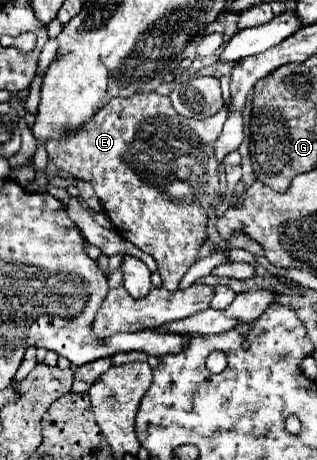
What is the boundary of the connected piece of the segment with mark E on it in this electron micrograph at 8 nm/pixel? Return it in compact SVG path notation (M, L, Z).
M136 93L126 99L112 99L82 127L78 135L72 135L62 143L50 141L46 151L58 169L76 179L94 183L92 187L102 201L104 213L114 223L114 229L140 251L152 255L162 277L162 287L176 291L184 273L196 263L200 247L208 235L208 219L220 199L220 163L216 161L214 147L226 119L226 105L218 115L196 121L178 115L166 95Z

